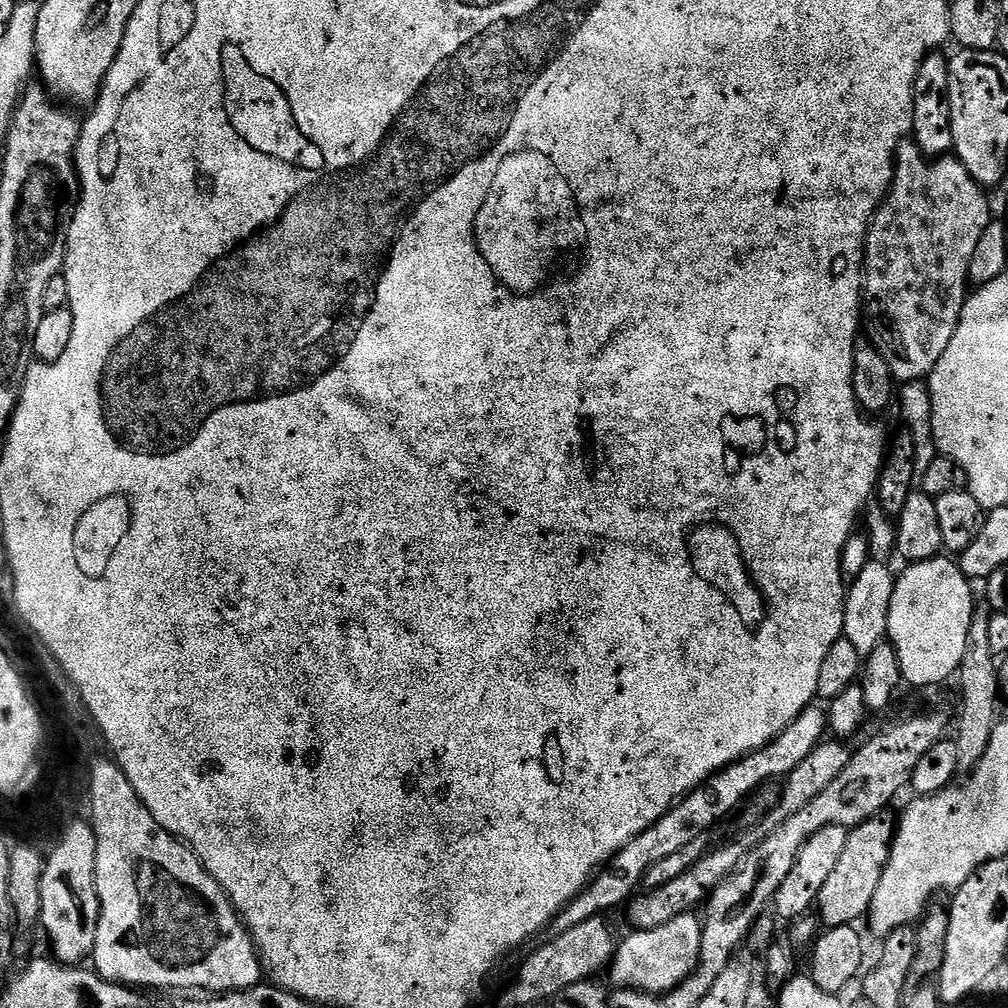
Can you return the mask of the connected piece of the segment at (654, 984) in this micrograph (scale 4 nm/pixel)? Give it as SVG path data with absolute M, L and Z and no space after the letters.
M699 915L679 916L666 926L658 926L658 930L633 931L631 935L617 945L610 965L612 980L620 988L667 994L685 984L700 966L704 925Z

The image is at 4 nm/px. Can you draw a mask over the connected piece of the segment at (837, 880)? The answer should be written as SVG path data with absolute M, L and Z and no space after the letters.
M888 810L880 812L849 831L842 858L831 872L830 879L823 884L822 894L818 894L814 905L815 911L820 911L818 920L825 929L855 925L856 920L863 921L867 917L868 908L874 902L874 894L878 890L878 882L882 882L882 874L892 853L892 839L896 836L898 820L890 813Z

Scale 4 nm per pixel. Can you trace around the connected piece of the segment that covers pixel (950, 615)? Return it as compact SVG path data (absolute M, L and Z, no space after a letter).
M952 558L909 564L903 570L890 599L887 639L896 647L905 685L928 688L960 671L972 625L973 585Z

